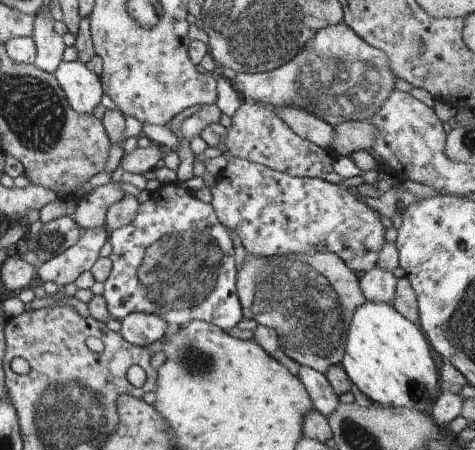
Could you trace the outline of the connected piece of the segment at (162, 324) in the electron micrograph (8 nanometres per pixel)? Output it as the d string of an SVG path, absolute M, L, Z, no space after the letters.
M146 312L130 314L121 322L122 328L119 332L130 344L138 346L150 345L171 331L168 322L162 320L162 316Z

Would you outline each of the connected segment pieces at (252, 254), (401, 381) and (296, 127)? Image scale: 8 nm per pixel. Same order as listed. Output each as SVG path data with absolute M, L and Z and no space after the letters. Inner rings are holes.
M235 157L215 176L214 187L209 189L217 216L239 237L250 259L283 254L332 253L337 254L350 270L361 275L377 265L378 254L386 242L384 234L387 228L382 224L380 213L359 200L354 190L320 177L290 176L266 165Z
M366 301L366 304L356 308L350 322L350 332L341 365L362 394L365 394L372 403L386 406L386 408L412 408L431 413L434 401L440 394L439 371L432 359L432 350L430 350L427 336L419 325L412 324L391 304Z
M291 106L274 108L277 110L278 116L282 118L282 122L288 124L294 134L304 138L304 140L310 140L322 148L331 150L336 130L329 122L314 116L308 109Z

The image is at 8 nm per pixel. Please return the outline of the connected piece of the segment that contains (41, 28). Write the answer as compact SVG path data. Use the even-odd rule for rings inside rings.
M38 12L36 15L36 26L31 38L36 44L35 64L38 68L45 69L46 72L53 74L58 65L63 61L64 50L66 45L54 30L54 18L47 18Z

